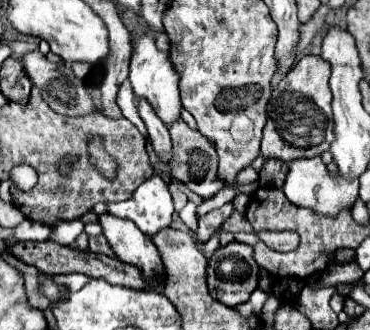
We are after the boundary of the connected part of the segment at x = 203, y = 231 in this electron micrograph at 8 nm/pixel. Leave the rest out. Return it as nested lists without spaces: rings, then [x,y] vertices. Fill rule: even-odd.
[[[227,202],[225,206],[217,208],[217,210],[211,210],[209,214],[205,214],[203,218],[199,218],[199,228],[197,228],[197,240],[199,242],[207,242],[217,230],[219,226],[231,216],[233,212],[233,204]]]

